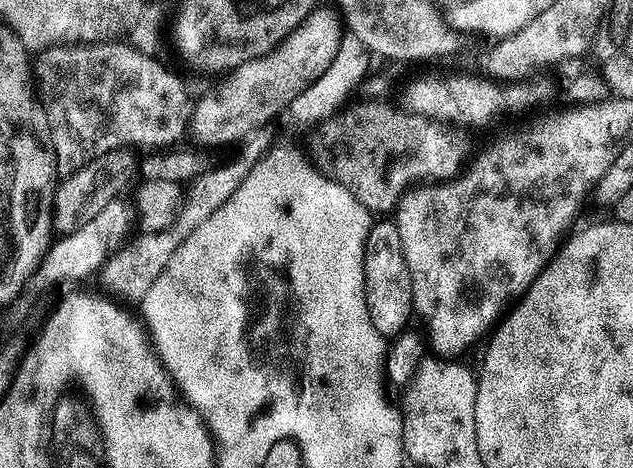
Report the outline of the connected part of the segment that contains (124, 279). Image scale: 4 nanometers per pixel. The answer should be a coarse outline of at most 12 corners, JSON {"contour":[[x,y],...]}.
{"contour":[[247,167],[193,178],[168,227],[121,243],[98,272],[109,297],[139,305],[174,250],[242,186]]}

